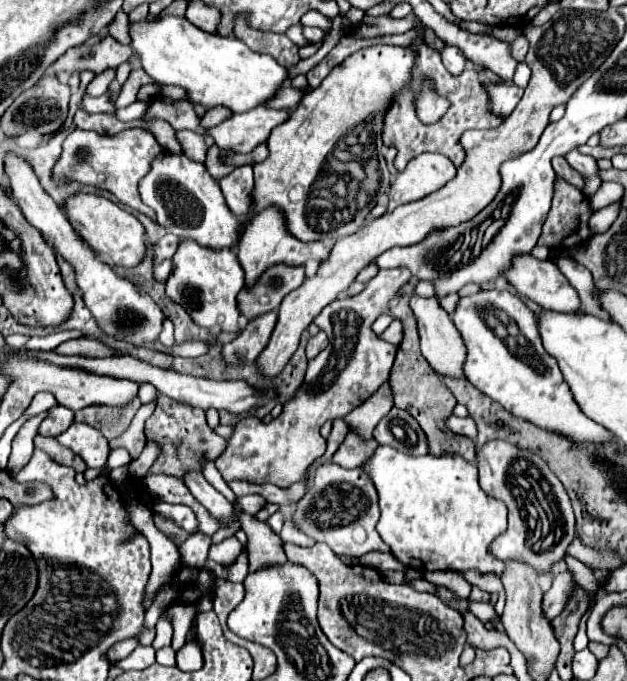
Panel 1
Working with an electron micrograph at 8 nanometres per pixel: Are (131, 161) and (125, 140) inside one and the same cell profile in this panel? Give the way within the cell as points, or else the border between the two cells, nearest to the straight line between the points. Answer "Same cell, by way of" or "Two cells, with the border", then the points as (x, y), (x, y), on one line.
Same cell, by way of (126, 151)

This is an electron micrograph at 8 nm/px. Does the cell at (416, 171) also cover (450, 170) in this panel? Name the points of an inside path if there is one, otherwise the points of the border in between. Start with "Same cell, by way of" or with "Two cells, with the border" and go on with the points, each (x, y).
Same cell, by way of (425, 174)

